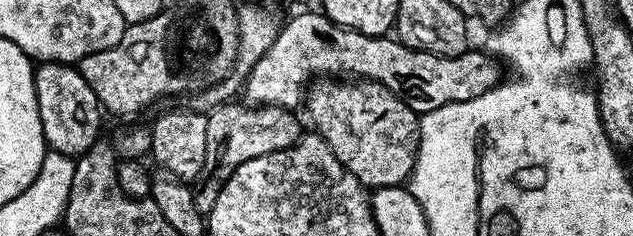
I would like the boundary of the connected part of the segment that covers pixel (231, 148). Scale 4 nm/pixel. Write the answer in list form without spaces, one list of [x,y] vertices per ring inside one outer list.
[[[229,101],[212,108],[206,125],[206,161],[192,192],[194,205],[201,213],[212,210],[222,185],[231,177],[234,169],[238,169],[238,165],[295,145],[302,128],[292,115],[295,114],[287,107],[245,105],[240,101]]]

